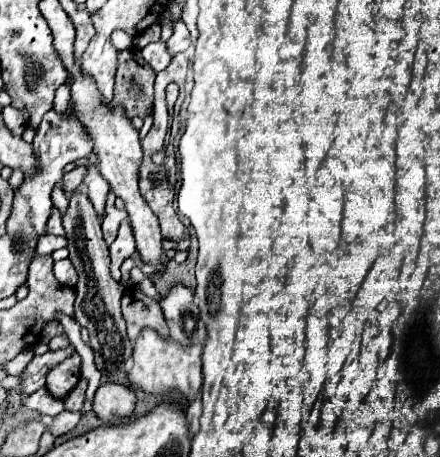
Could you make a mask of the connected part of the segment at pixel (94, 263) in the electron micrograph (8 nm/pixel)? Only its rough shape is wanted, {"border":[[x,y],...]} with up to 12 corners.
{"border":[[82,190],[64,214],[80,276],[74,318],[108,378],[134,346],[100,220]]}

